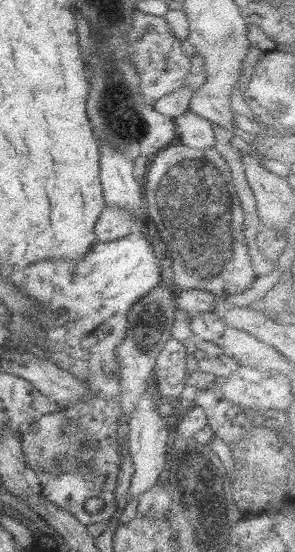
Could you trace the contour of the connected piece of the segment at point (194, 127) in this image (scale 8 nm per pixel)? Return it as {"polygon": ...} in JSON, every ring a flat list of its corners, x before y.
{"polygon":[[190,110,175,119,181,144,198,150,214,148,216,141,212,123]]}

